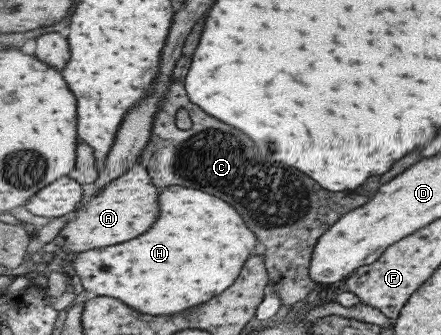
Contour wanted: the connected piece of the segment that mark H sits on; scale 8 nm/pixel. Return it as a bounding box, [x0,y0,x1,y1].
[72,187,258,315]

